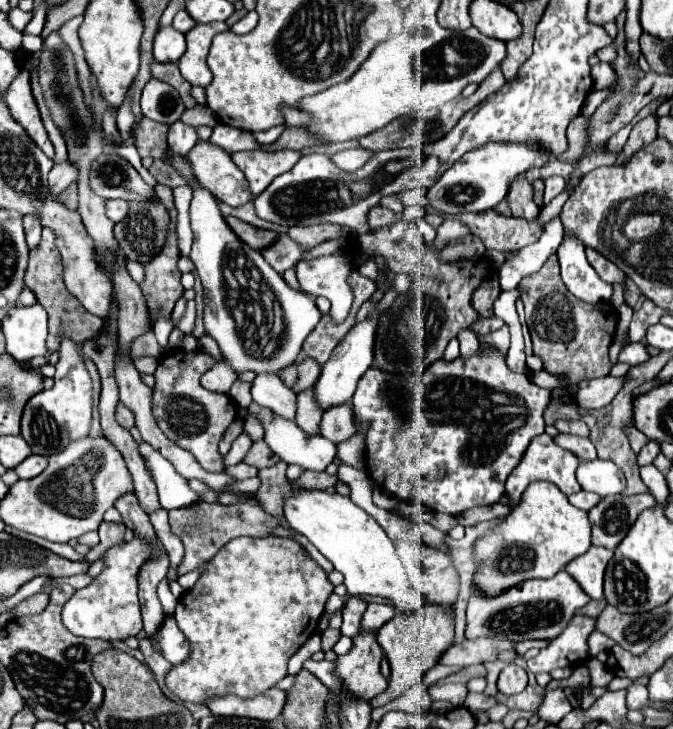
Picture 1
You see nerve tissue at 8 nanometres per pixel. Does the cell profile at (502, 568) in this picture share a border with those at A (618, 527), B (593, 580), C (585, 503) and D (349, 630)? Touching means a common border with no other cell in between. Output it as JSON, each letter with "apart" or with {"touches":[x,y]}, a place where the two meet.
{"A":{"touches":[590,528]},"B":{"touches":[576,557]},"C":{"touches":[575,506]},"D":"apart"}

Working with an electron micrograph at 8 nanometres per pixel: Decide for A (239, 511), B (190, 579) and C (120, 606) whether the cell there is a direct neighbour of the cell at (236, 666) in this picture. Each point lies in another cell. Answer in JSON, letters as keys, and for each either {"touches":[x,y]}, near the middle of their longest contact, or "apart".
{"A":{"touches":[232,539]},"B":{"touches":[196,581]},"C":"apart"}

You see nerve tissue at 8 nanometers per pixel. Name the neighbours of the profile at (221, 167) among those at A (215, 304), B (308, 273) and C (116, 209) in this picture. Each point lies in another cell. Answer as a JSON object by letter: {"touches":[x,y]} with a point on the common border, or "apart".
{"A":{"touches":[198,181]},"B":"apart","C":"apart"}

